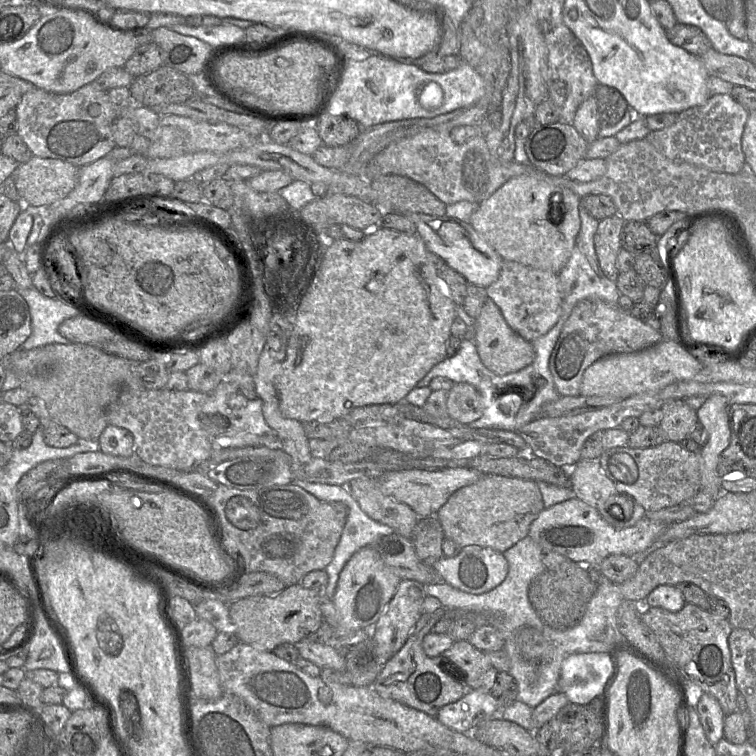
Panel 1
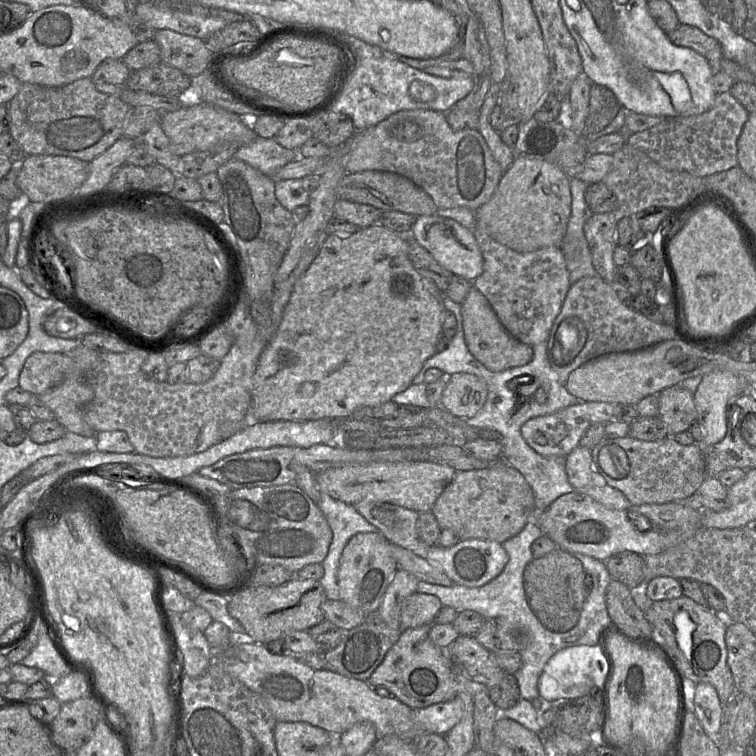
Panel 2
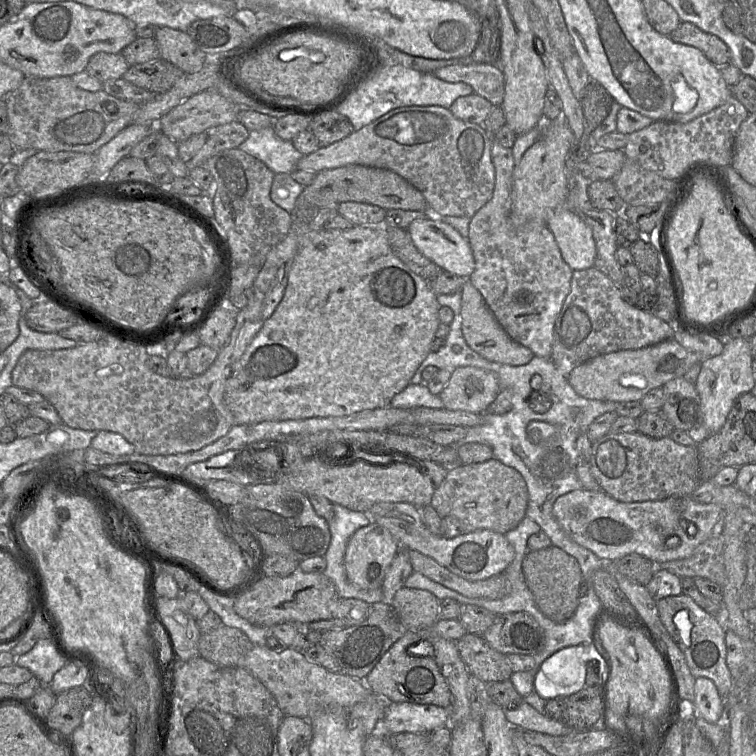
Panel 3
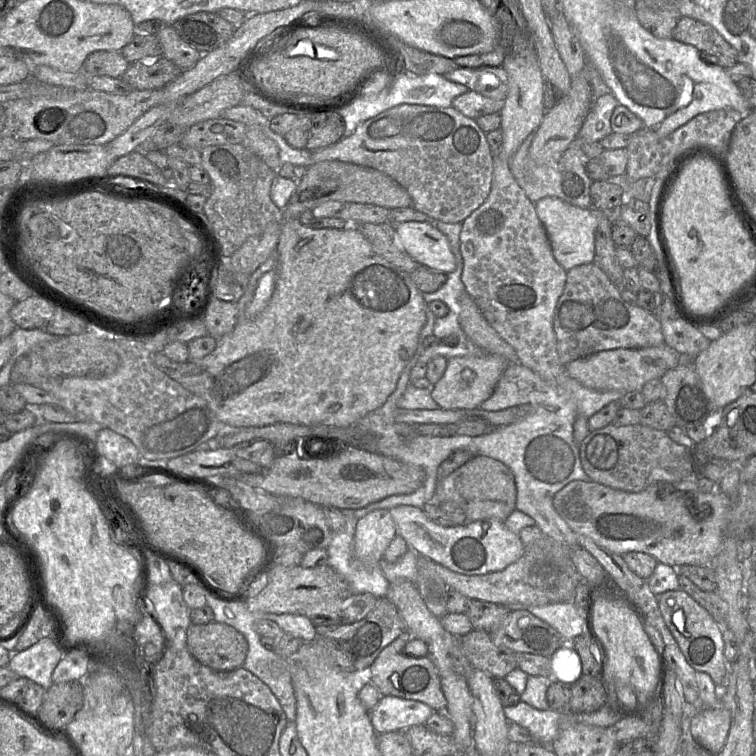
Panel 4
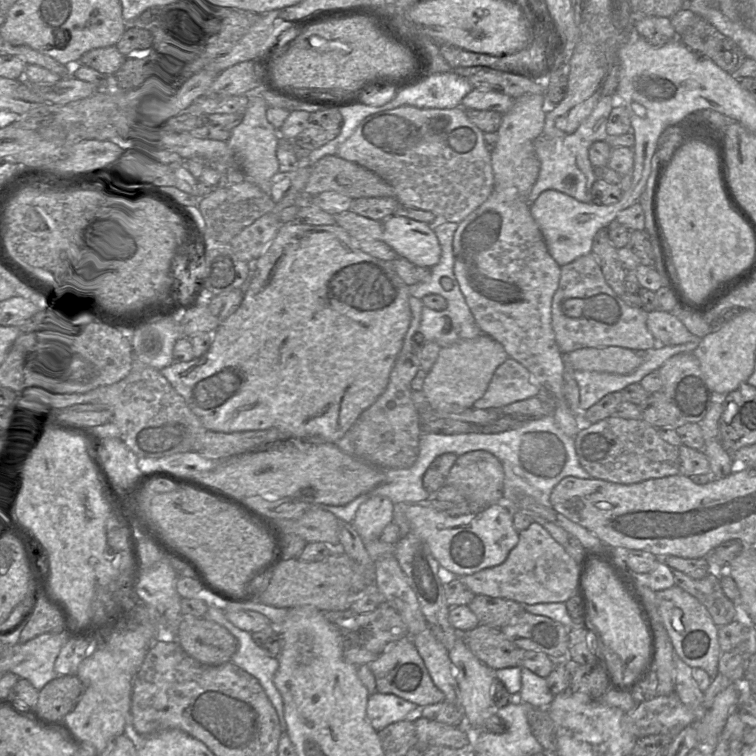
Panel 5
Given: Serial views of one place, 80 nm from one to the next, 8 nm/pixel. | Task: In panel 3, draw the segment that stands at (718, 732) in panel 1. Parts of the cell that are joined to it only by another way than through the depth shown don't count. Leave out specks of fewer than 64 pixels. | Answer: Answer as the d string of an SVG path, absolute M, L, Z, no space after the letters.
M696 678L694 694L697 716L709 723L721 723L724 719L724 698L715 684L707 678Z

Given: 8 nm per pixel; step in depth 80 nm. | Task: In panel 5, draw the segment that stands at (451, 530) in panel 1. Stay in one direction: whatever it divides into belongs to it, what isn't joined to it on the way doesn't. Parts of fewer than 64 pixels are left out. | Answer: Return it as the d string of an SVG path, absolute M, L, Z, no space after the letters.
M477 450L458 456L445 484L456 487L475 508L503 502L505 473L500 460Z

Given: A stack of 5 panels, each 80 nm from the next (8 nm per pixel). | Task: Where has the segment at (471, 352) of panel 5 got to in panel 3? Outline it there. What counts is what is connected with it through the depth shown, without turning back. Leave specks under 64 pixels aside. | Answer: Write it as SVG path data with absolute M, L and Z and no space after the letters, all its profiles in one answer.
M464 366L451 372L439 398L446 409L484 413L488 411L499 391L499 381L494 372Z

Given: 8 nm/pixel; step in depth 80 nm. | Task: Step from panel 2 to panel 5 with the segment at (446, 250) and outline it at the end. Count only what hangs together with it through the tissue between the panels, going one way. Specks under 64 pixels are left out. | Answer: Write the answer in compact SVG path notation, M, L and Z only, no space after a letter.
M394 215L380 222L383 222L384 241L398 257L427 268L439 262L441 248L430 225Z

